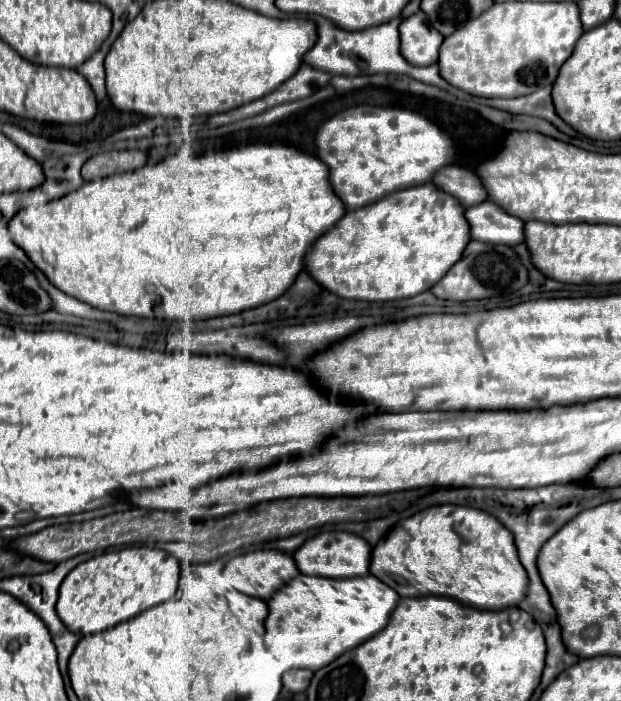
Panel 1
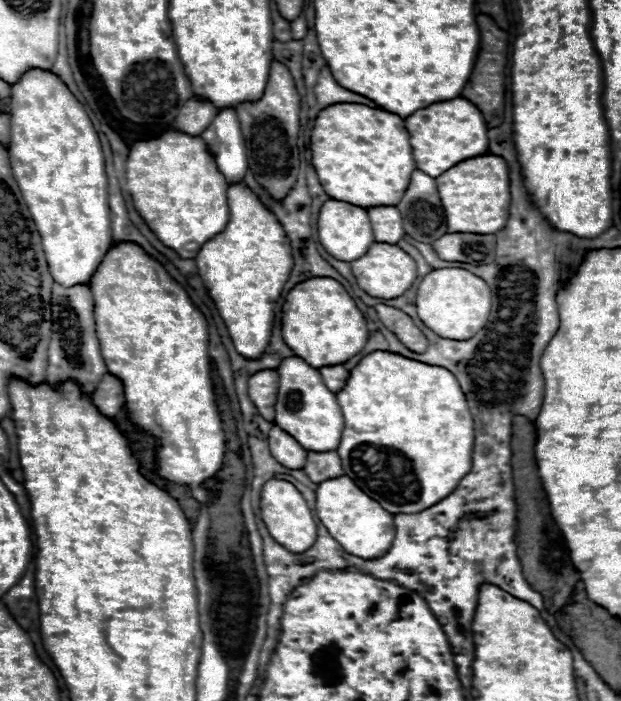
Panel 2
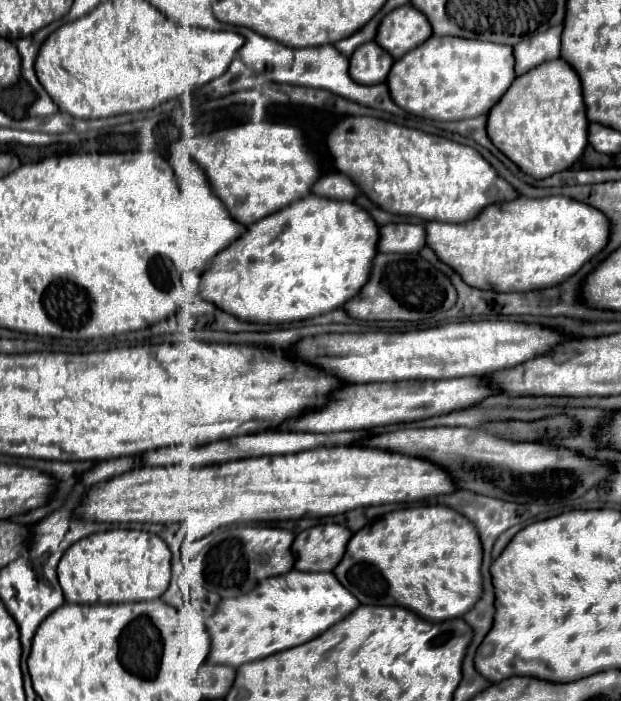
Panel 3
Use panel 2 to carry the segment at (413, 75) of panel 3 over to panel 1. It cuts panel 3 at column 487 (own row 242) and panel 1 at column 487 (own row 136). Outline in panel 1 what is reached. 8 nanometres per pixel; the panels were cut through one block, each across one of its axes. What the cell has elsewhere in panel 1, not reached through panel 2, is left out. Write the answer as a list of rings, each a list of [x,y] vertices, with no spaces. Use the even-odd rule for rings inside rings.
[[[498,2],[482,12],[476,20],[458,28],[452,36],[444,38],[440,46],[438,68],[440,76],[454,88],[464,90],[470,96],[480,98],[510,98],[526,96],[536,88],[548,86],[556,80],[560,66],[572,54],[578,38],[582,36],[580,10],[576,4],[552,4],[552,2]]]

